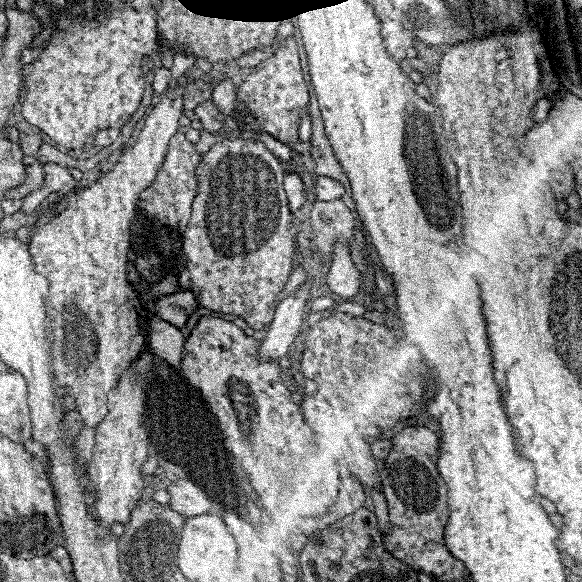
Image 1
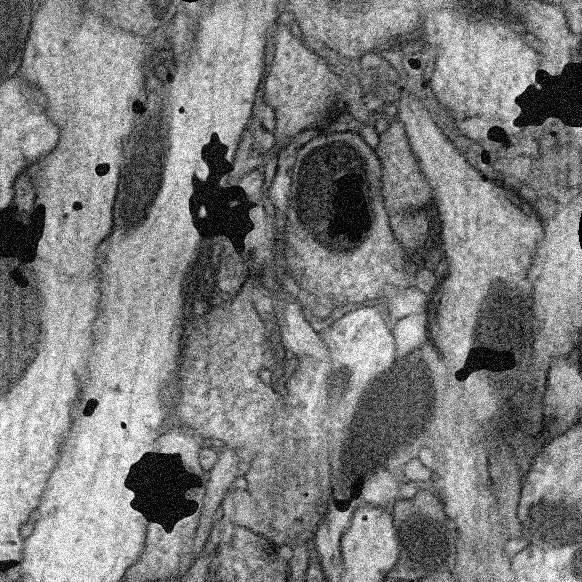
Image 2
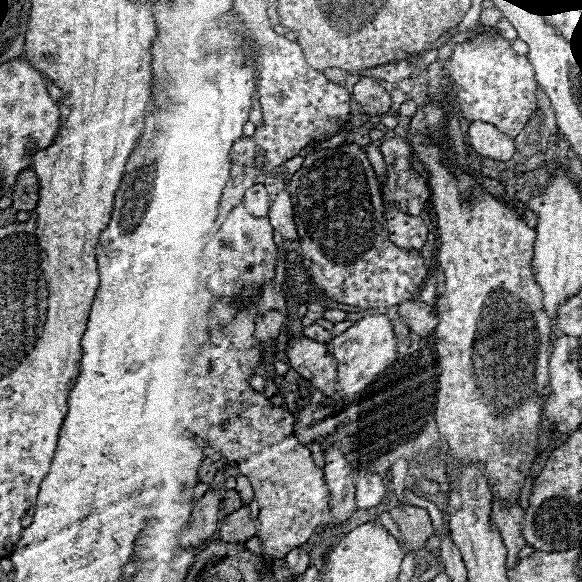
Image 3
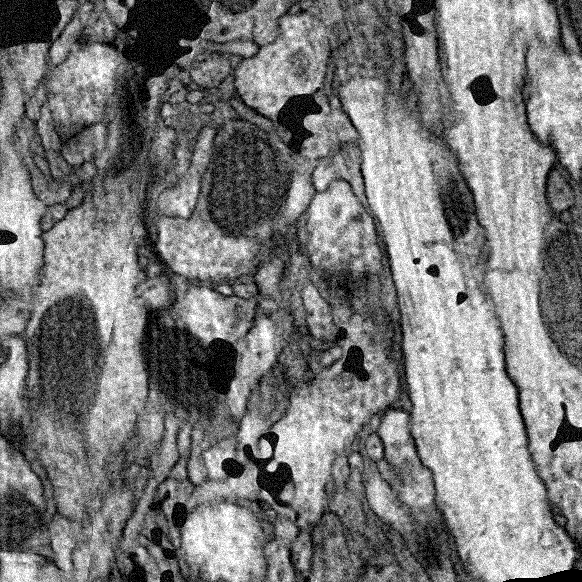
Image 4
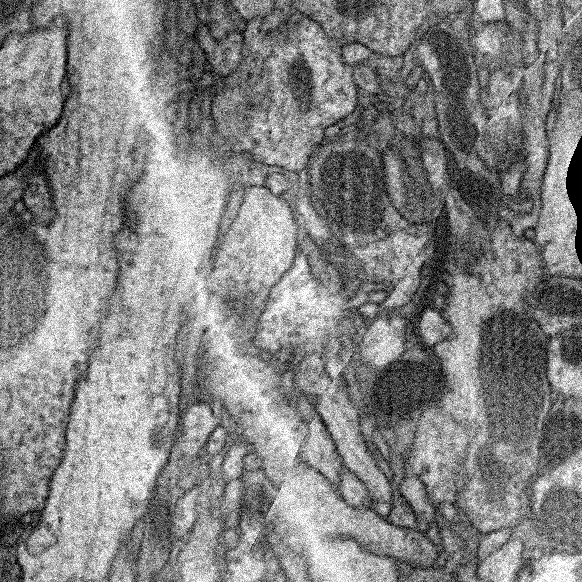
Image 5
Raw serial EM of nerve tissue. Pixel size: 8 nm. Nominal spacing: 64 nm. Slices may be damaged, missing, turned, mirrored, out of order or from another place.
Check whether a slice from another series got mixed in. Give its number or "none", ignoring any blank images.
none

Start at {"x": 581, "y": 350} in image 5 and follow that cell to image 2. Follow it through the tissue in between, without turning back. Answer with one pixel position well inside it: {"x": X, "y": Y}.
{"x": 574, "y": 383}

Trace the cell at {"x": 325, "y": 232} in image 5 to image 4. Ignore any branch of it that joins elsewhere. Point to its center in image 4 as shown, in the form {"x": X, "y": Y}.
{"x": 298, "y": 197}

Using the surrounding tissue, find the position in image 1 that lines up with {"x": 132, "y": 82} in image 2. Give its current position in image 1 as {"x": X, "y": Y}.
{"x": 442, "y": 90}

